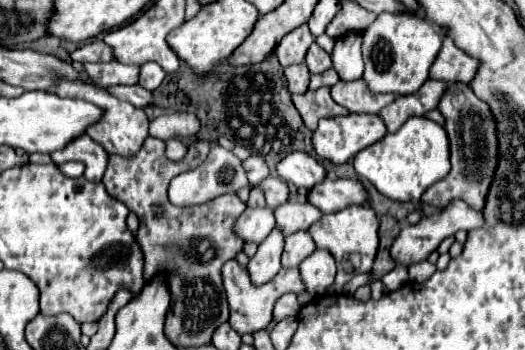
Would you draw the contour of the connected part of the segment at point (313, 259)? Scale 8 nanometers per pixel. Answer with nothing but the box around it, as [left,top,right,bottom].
[300,249,336,297]

